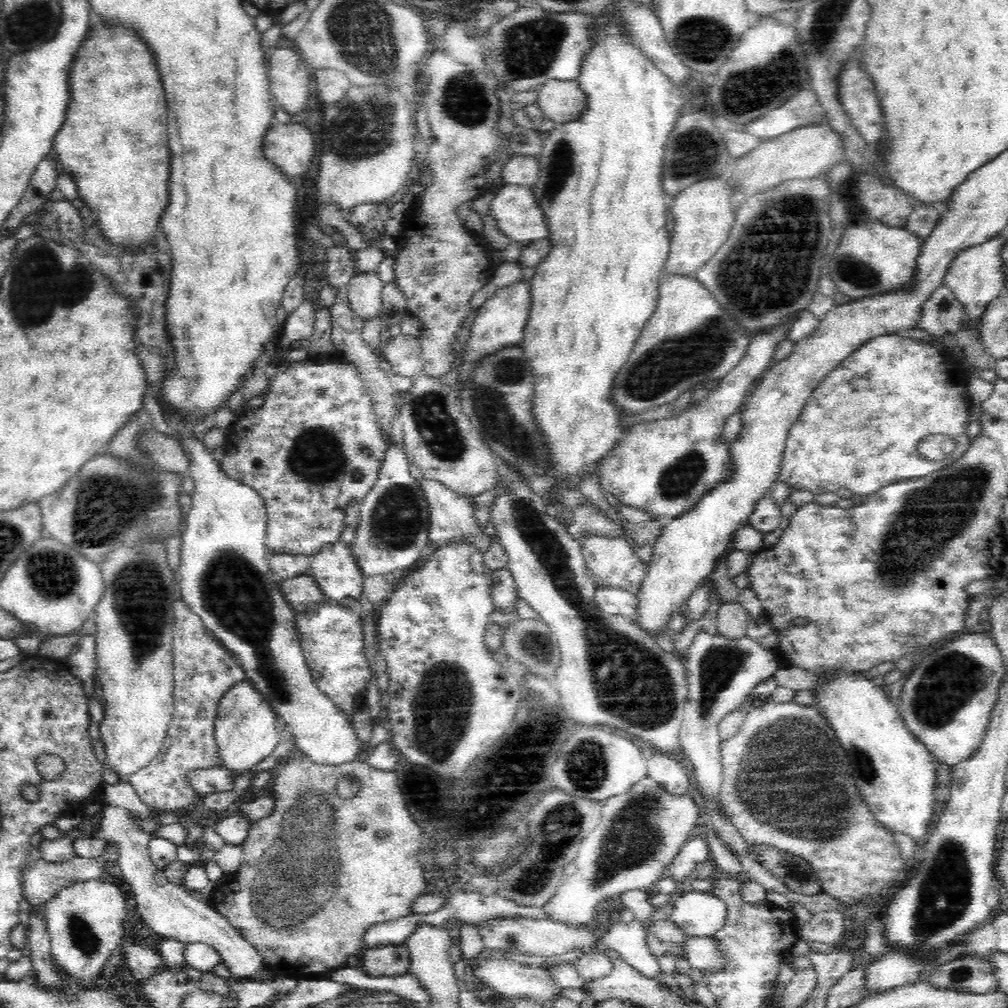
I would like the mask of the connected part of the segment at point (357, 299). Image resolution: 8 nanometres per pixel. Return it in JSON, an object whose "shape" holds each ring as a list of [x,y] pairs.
{"shape":[[[378,271],[355,274],[348,289],[350,308],[364,321],[378,316],[383,306],[382,288]]]}

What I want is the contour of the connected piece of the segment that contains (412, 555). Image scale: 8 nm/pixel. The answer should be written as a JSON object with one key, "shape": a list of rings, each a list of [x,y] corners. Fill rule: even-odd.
{"shape":[[[390,436],[386,440],[386,452],[378,480],[364,501],[359,503],[361,520],[356,528],[356,538],[349,545],[365,577],[403,574],[420,560],[422,550],[430,545],[430,508],[424,491],[410,474],[410,463],[404,450],[399,449]]]}

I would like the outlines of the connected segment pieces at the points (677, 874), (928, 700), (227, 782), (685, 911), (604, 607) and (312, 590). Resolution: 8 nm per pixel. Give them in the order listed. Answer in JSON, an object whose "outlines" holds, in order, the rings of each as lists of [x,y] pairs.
{"outlines":[[[[695,836],[684,844],[665,874],[676,882],[682,882],[694,872],[695,868],[698,870],[706,860],[709,860],[709,856],[710,848],[704,837]]],[[[981,629],[942,644],[946,646],[928,654],[904,683],[900,714],[910,732],[936,756],[934,760],[953,767],[968,760],[982,744],[1007,670],[1002,652]]],[[[200,768],[188,772],[189,784],[191,784],[200,795],[214,794],[214,792],[228,792],[234,788],[237,774],[230,769],[222,768]]],[[[689,891],[673,903],[674,912],[666,921],[672,921],[688,936],[710,937],[726,924],[728,905],[712,893]]],[[[597,587],[594,599],[600,612],[622,615],[635,620],[636,610],[638,610],[636,594],[612,587]]],[[[308,572],[295,578],[280,581],[280,590],[294,612],[315,609],[326,598],[324,592]]]]}

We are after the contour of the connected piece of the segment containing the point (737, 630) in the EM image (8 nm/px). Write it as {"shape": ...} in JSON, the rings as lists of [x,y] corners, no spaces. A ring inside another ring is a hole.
{"shape":[[[724,602],[717,611],[717,629],[726,639],[742,639],[747,636],[748,624],[751,617],[738,602]]]}

